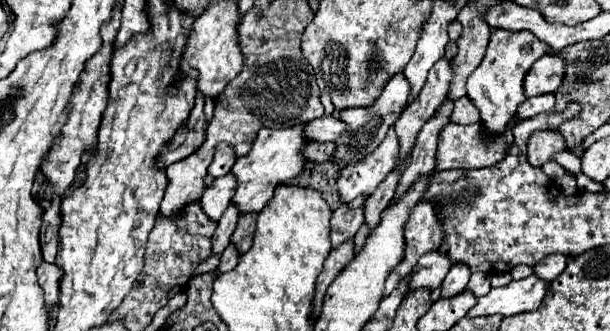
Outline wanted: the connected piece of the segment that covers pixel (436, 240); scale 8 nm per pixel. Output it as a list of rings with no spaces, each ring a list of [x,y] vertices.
[[[422,202],[414,212],[410,212],[410,220],[406,220],[406,256],[402,264],[390,272],[390,280],[386,280],[386,296],[398,286],[402,278],[406,278],[418,258],[426,252],[438,250],[442,246],[442,226],[434,210],[434,202]]]

